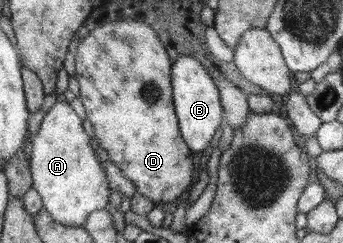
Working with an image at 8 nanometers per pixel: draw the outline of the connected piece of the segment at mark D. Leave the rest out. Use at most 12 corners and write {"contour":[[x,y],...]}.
{"contour":[[136,20],[80,39],[80,100],[108,161],[187,195],[171,60]]}

